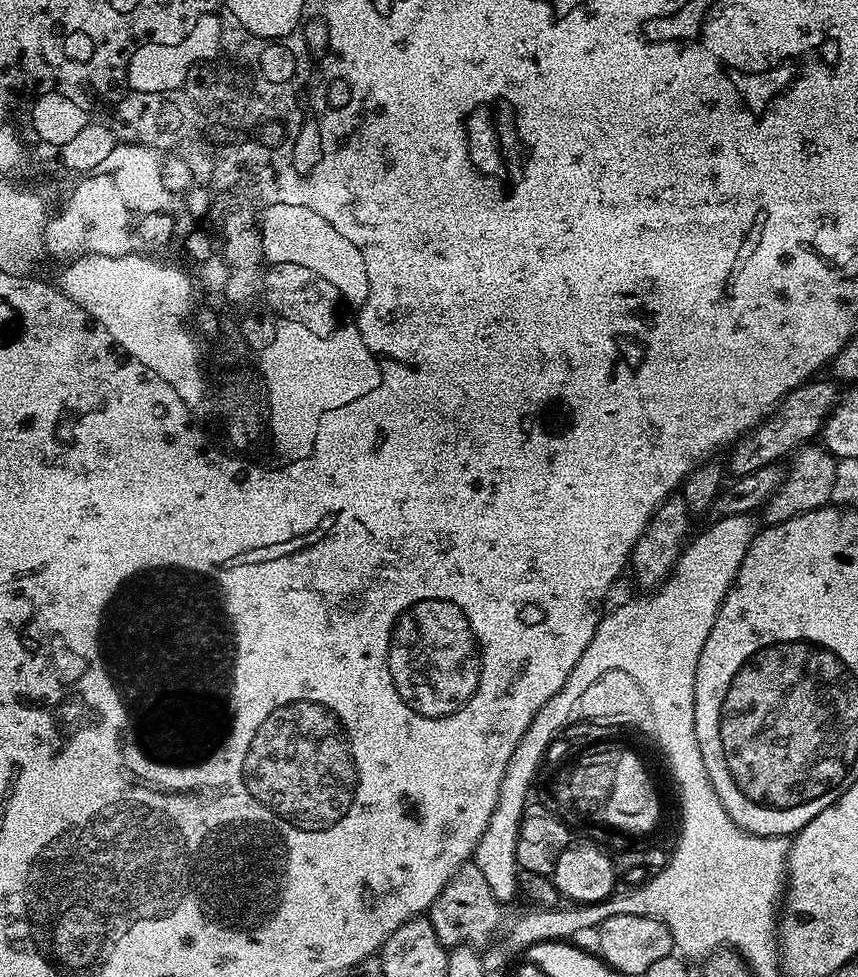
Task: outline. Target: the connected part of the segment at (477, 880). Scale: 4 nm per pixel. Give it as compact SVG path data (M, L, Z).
M474 862L463 864L446 882L442 894L434 898L428 907L428 921L434 926L434 934L438 934L438 942L451 950L461 946L480 946L492 936L492 931L500 924L500 908L502 901L494 898L494 890L490 890L482 870Z

